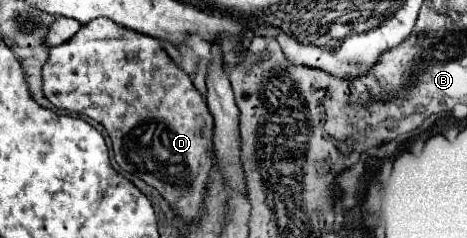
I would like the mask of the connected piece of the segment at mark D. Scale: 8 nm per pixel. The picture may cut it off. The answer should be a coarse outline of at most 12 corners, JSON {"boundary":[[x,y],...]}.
{"boundary":[[108,18],[42,92],[190,222],[214,120],[156,38]]}

